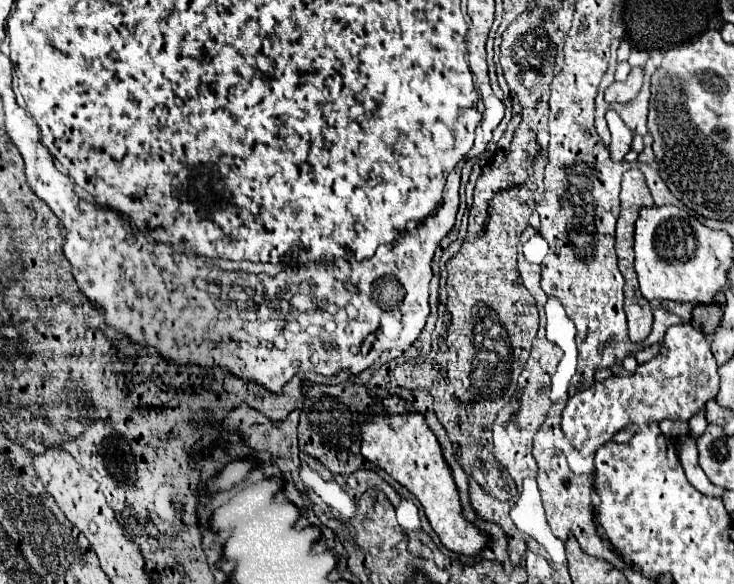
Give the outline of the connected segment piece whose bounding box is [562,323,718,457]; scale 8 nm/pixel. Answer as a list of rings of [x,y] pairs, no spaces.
[[[690,323],[672,325],[666,331],[666,337],[660,345],[660,353],[652,361],[642,363],[630,377],[610,377],[604,383],[596,383],[596,387],[576,393],[562,411],[562,431],[568,437],[568,441],[580,451],[580,455],[588,457],[588,455],[594,455],[600,445],[608,443],[610,437],[618,433],[620,429],[624,429],[628,423],[642,425],[642,423],[652,423],[652,421],[662,421],[662,419],[688,421],[694,413],[704,409],[708,399],[716,397],[718,393],[716,369],[718,365],[704,333],[694,329]]]

